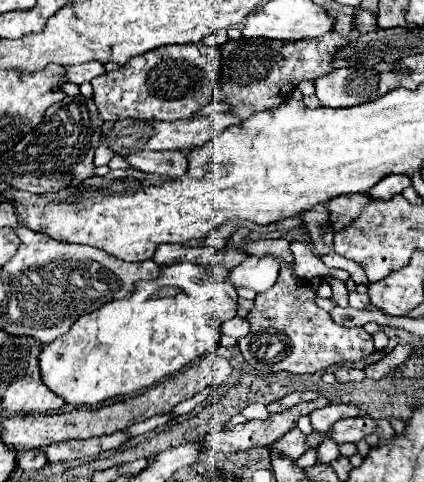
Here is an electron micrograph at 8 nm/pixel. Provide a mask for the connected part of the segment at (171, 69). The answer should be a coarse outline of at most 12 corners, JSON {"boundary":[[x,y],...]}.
{"boundary":[[162,46],[92,80],[102,120],[182,120],[212,102],[220,52]]}

